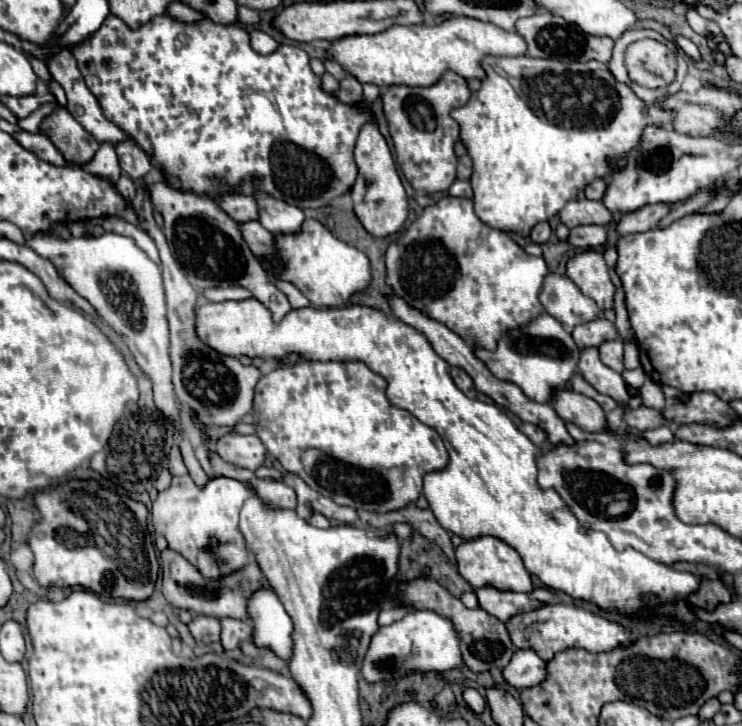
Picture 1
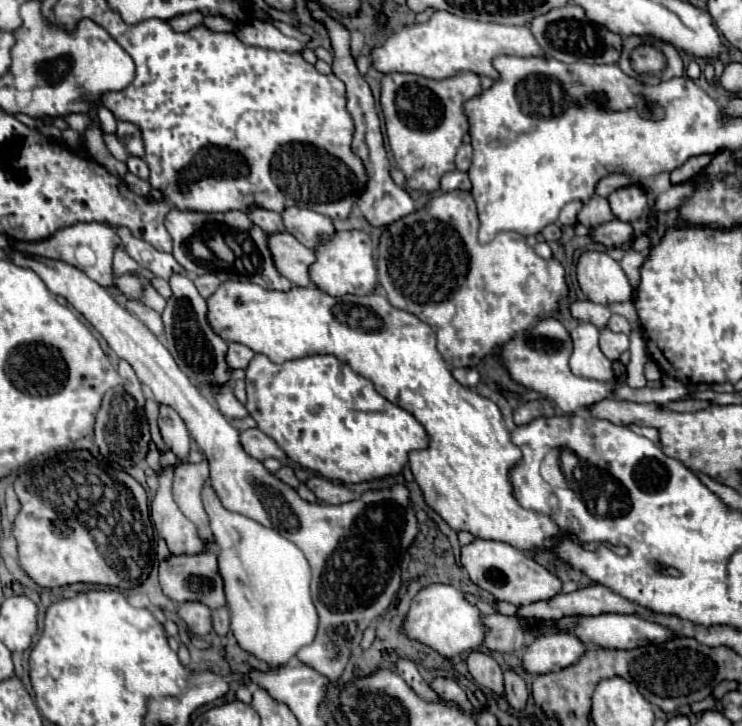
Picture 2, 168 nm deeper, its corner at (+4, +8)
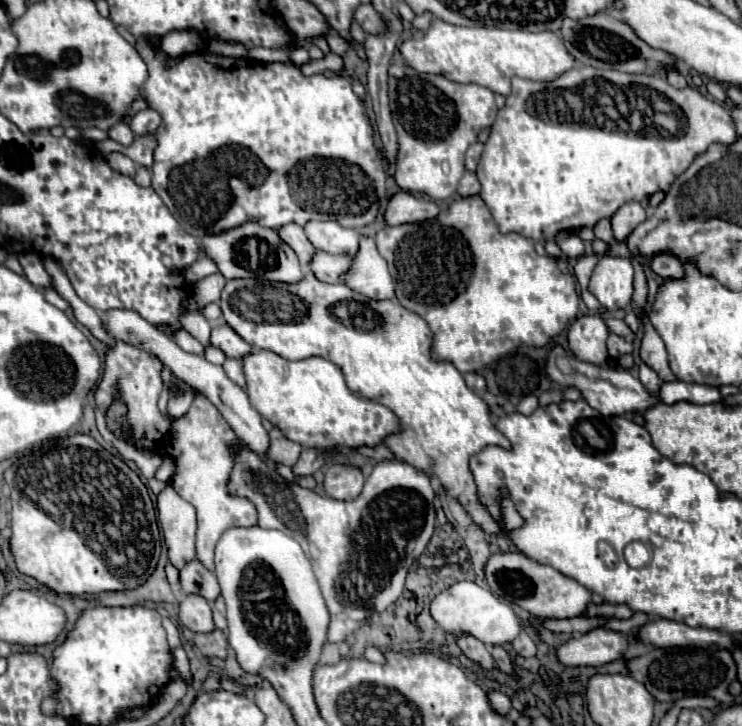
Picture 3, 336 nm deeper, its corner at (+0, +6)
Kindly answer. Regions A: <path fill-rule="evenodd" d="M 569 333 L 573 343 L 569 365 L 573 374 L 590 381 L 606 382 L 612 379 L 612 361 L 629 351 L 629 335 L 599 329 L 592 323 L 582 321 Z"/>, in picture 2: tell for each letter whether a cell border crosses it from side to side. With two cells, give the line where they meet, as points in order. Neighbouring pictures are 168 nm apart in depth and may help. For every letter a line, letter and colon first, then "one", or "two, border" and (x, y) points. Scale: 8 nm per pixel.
A: two, border (600, 329), (598, 335), (599, 349), (611, 361)

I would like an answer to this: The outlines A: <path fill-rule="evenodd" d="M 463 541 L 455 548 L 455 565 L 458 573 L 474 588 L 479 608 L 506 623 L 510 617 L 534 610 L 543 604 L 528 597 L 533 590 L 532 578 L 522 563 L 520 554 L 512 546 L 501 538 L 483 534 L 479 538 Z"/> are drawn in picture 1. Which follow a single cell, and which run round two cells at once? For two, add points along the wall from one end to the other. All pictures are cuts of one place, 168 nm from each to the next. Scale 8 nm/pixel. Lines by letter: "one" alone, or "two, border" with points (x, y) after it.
A: two, border (474, 589), (481, 585), (491, 584), (500, 589), (520, 591), (527, 595)

